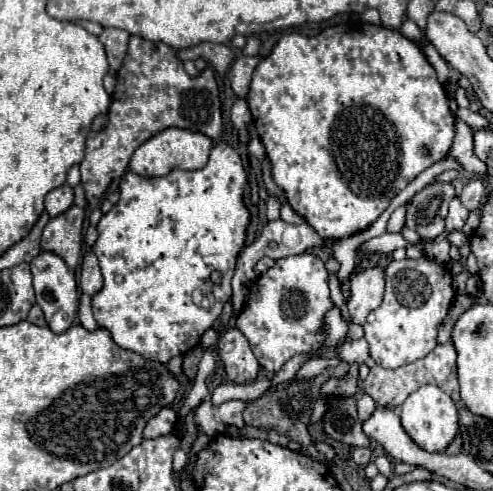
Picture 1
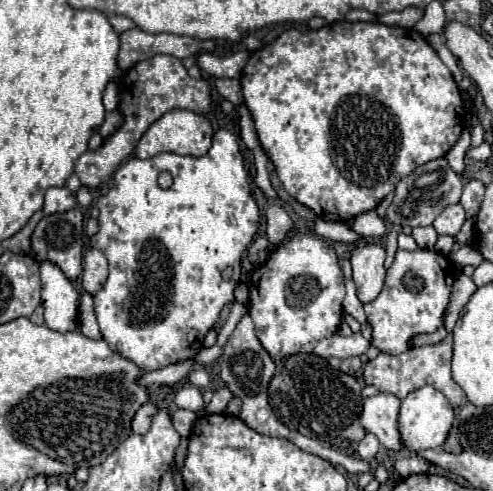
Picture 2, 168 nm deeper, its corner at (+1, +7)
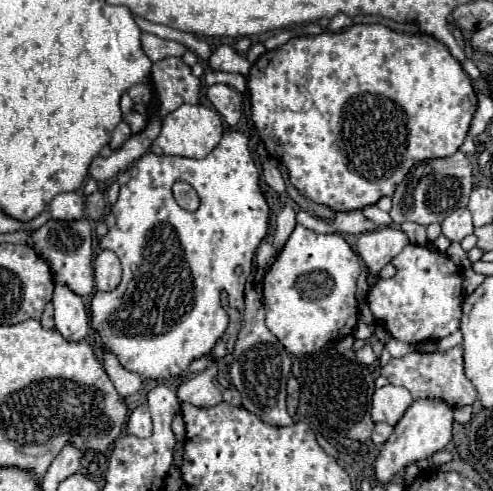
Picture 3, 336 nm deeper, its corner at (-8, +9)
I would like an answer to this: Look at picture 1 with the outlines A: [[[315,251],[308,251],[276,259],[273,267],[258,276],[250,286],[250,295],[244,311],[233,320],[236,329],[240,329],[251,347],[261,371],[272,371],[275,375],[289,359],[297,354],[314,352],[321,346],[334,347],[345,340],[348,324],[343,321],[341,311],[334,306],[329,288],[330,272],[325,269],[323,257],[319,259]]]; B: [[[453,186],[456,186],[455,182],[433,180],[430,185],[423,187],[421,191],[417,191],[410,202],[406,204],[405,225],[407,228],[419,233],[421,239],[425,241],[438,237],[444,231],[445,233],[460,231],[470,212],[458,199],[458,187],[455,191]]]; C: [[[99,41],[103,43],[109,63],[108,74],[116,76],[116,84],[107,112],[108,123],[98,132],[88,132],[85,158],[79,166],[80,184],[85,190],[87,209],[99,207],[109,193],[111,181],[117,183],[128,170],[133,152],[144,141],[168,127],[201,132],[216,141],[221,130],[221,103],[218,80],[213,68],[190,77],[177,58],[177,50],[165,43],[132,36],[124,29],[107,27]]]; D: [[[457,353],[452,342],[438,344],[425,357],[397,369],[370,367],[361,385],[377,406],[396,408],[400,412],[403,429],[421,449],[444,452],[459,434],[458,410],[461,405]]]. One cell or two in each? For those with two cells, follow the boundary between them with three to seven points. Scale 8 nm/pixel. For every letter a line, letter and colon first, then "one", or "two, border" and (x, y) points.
A: two, border (334, 306), (324, 317), (324, 322), (327, 325), (327, 336), (321, 343), (322, 345)
B: two, border (456, 194), (448, 203), (447, 214), (444, 217), (444, 230)
C: two, border (132, 36), (128, 41), (127, 52), (116, 76)
D: two, border (459, 405), (438, 386), (428, 383), (419, 386), (400, 405), (398, 410)

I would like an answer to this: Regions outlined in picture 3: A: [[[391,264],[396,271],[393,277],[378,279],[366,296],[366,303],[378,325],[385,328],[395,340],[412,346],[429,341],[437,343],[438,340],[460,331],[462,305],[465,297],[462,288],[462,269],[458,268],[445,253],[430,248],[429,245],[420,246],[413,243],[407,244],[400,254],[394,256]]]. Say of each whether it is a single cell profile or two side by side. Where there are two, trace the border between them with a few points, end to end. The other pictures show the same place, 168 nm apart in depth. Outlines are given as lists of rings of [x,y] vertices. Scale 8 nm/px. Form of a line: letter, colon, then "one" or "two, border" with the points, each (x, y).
A: one

